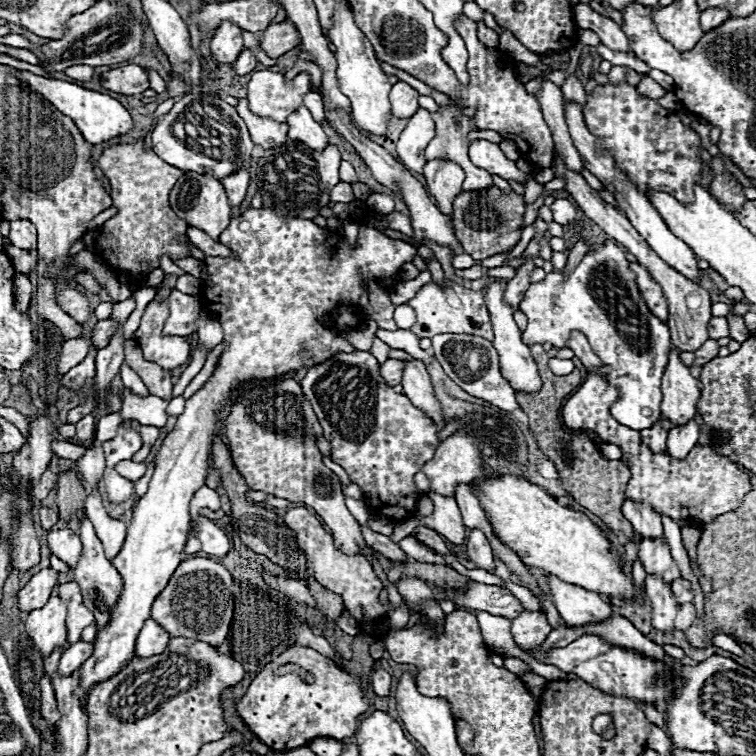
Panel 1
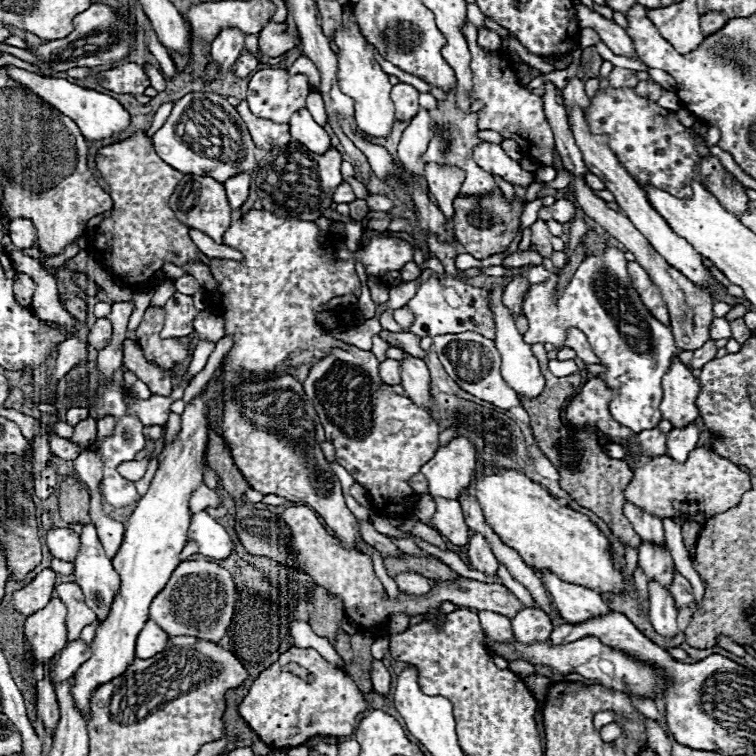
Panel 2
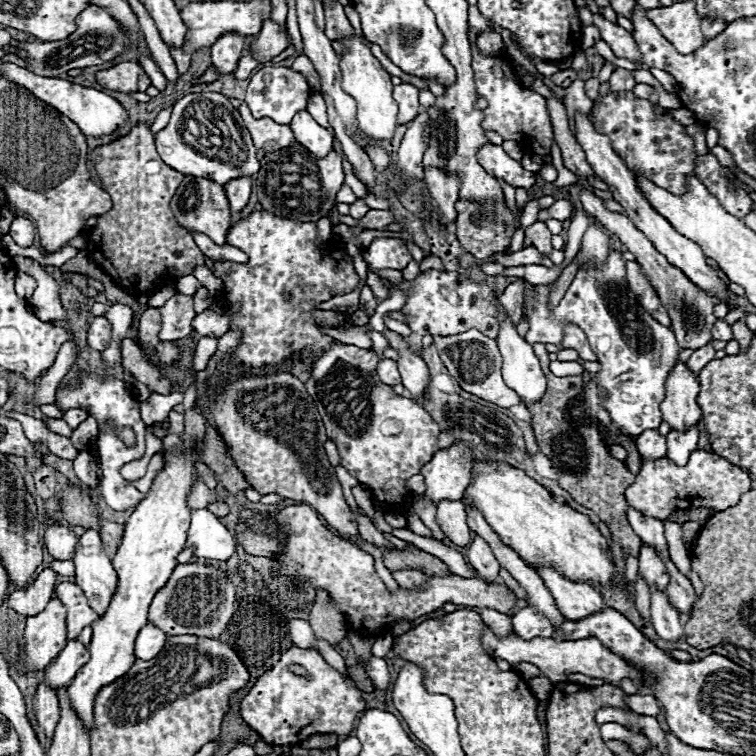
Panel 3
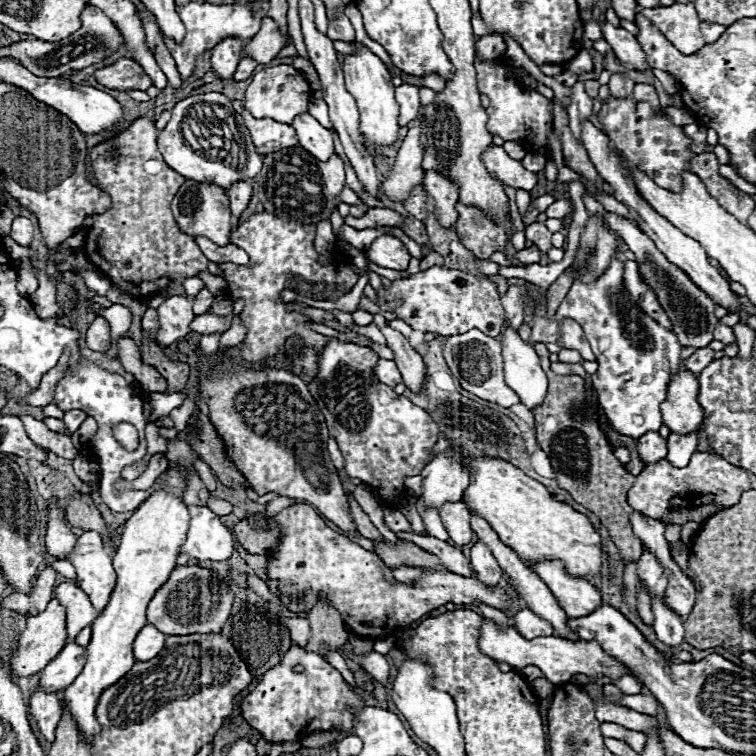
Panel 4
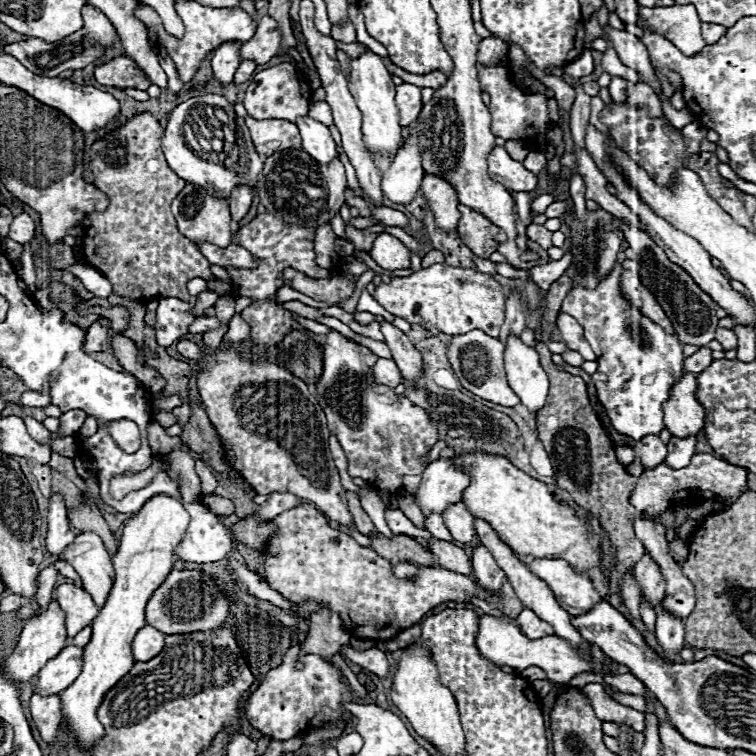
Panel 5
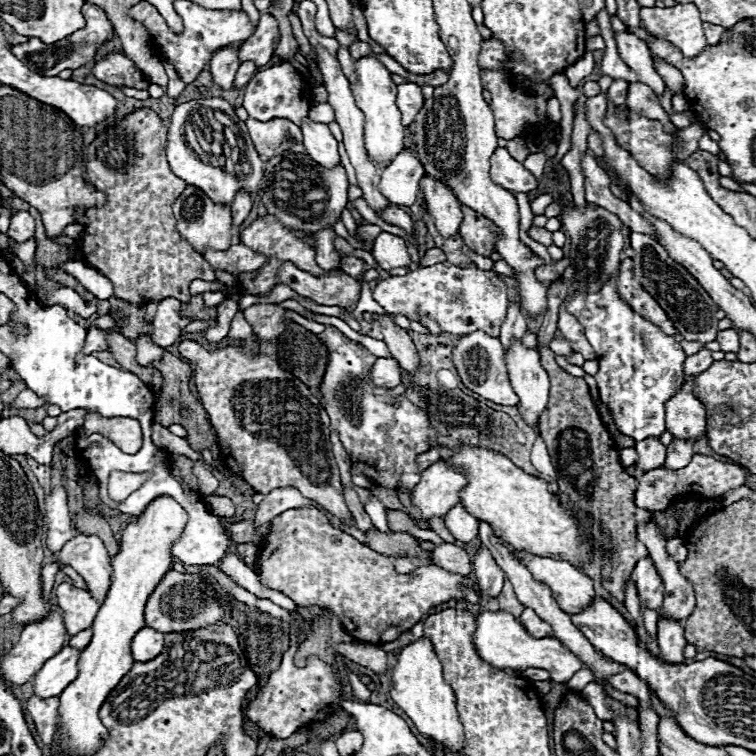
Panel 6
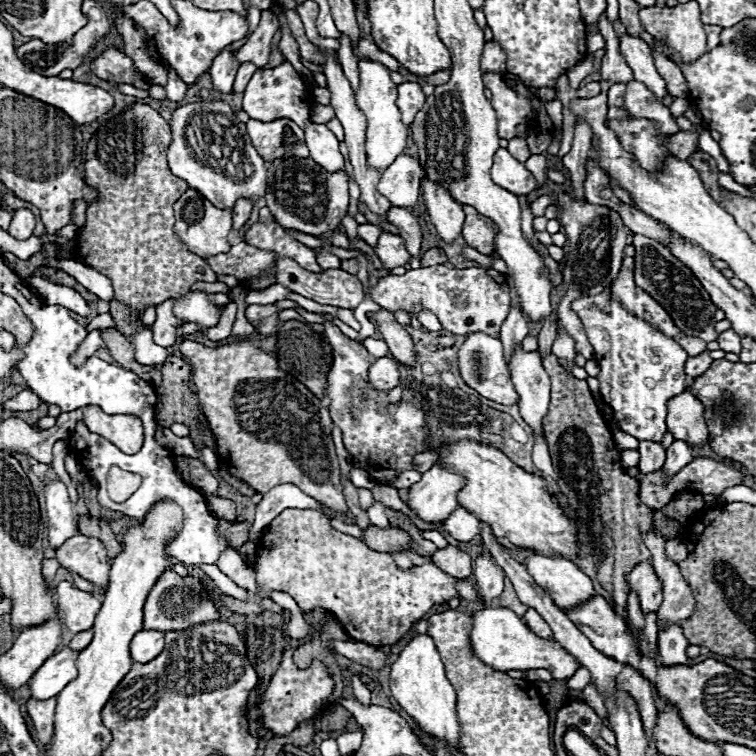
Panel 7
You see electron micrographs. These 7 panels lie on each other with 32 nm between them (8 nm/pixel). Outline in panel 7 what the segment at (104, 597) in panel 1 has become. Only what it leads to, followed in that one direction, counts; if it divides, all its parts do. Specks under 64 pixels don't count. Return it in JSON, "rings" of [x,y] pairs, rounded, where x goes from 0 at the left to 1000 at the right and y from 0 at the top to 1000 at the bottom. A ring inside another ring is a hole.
{"rings":[[[101,706],[74,728],[74,738],[82,751],[95,754],[124,772],[143,772],[146,743],[132,714]]]}

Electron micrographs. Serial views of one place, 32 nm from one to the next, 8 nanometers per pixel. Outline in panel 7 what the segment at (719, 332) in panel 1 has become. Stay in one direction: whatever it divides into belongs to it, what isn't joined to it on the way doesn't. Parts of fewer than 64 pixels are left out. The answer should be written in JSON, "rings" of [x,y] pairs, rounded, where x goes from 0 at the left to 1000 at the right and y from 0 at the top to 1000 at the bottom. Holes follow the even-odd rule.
{"rings":[[[960,437],[960,439],[952,439],[950,444],[950,455],[958,466],[971,466],[976,468],[981,463],[981,455],[979,455],[979,444],[971,439],[971,437]]]}

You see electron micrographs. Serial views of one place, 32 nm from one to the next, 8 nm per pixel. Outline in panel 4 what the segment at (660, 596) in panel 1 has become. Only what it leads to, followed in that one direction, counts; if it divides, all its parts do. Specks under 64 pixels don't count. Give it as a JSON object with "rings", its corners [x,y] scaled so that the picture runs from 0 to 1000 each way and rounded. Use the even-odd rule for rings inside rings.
{"rings":[[[878,791],[862,794],[862,810],[865,810],[865,833],[873,849],[878,849],[884,857],[897,857],[905,847],[905,828],[897,812],[892,812],[881,799]]]}

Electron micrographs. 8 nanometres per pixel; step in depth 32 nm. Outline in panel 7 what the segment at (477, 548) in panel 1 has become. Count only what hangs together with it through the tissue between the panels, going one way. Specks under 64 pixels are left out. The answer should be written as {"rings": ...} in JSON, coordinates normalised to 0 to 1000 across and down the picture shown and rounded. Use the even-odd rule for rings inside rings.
{"rings":[[[648,735],[630,738],[630,743],[627,743],[627,767],[630,767],[632,791],[643,802],[648,802],[651,794],[656,794],[664,786],[667,759],[664,759],[664,751],[659,751]]]}

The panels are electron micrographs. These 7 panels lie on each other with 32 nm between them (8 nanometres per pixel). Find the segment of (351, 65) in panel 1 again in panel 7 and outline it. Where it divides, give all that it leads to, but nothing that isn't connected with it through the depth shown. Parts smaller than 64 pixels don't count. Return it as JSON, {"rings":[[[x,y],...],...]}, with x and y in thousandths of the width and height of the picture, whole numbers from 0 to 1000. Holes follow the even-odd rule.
{"rings":[[[476,79],[476,116],[471,119],[471,138],[487,156],[484,169],[484,198],[489,222],[505,228],[511,225],[540,193],[540,167],[529,159],[529,146],[524,140],[526,114],[516,106],[516,95],[508,85],[495,79]]]}

